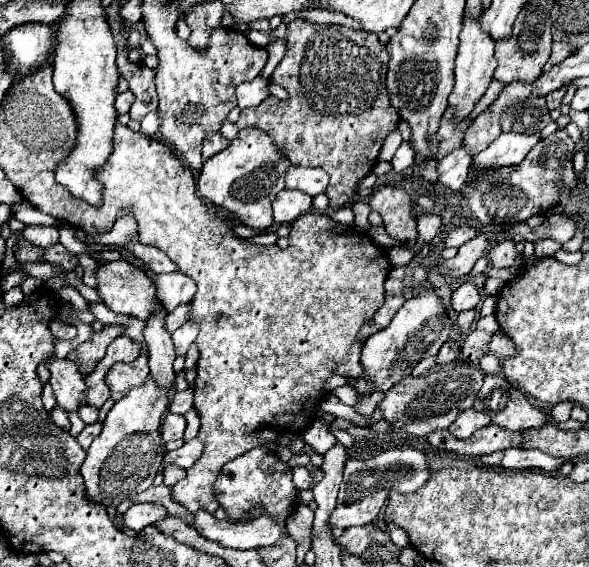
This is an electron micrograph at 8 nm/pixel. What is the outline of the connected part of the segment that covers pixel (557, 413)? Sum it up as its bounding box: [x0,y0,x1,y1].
[551,402,573,422]

